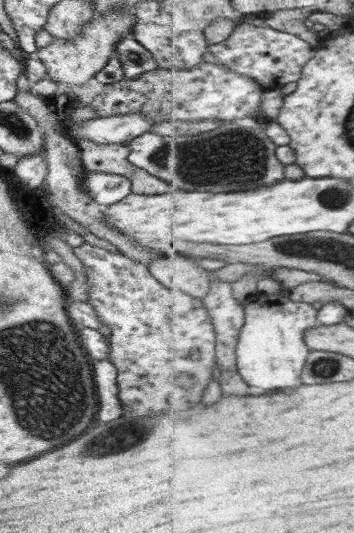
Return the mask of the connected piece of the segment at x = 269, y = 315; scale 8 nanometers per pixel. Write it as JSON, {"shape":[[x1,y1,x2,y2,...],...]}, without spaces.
{"shape":[[281,293,266,303,251,302,246,306,247,319,238,345,238,371,244,381,253,387,261,387,265,391,289,391,299,389,303,385,303,375,308,366,312,349,308,346,307,333,321,325,320,310,313,307,312,302,293,300,289,293]]}

